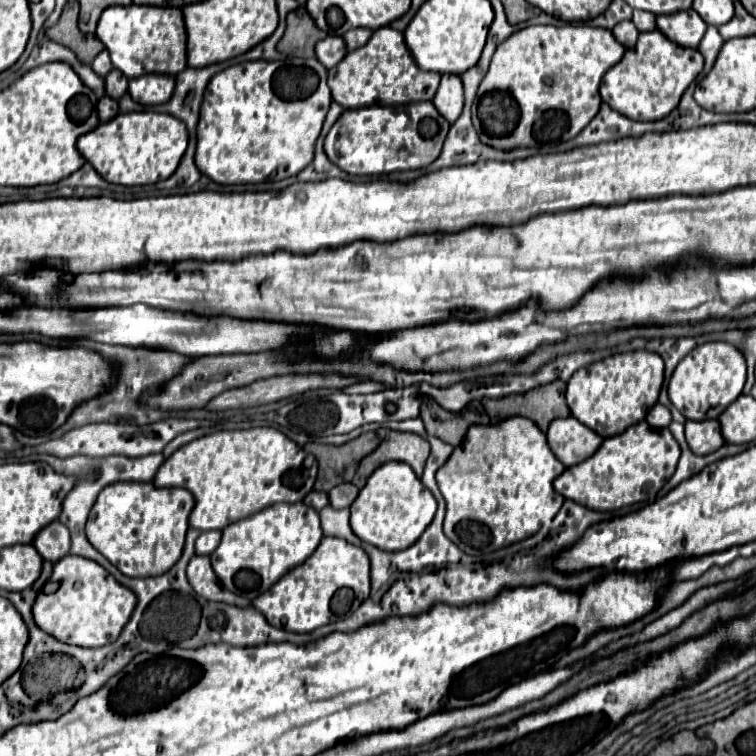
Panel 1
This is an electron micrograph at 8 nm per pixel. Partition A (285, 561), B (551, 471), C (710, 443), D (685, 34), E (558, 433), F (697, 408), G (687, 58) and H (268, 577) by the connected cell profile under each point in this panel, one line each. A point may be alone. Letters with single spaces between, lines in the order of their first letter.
A H
B
C
D
E
F
G

